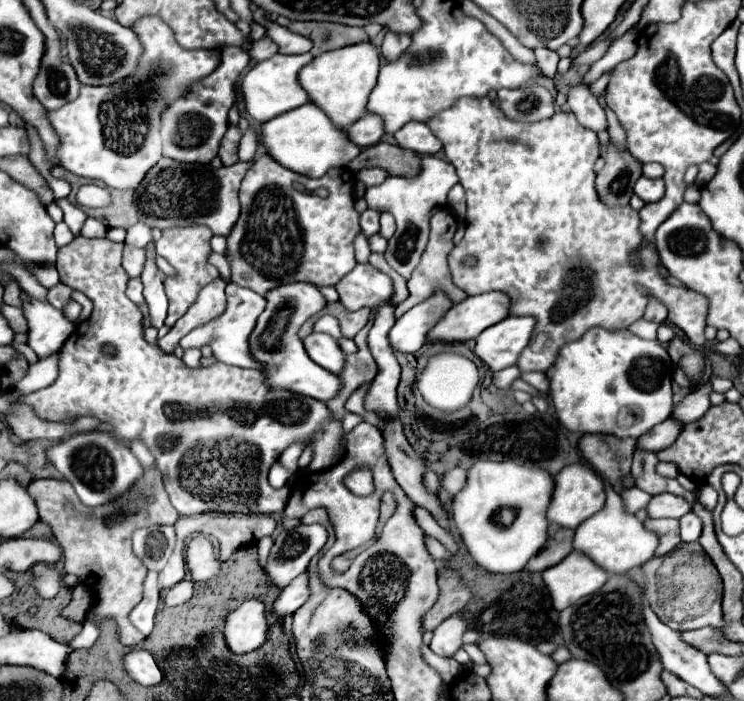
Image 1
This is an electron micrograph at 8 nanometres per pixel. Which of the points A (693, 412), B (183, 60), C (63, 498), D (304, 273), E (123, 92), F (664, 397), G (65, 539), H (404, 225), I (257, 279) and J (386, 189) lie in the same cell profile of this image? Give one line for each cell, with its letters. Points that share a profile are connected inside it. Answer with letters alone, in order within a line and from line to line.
A
B E
C G
D I
F
H J

